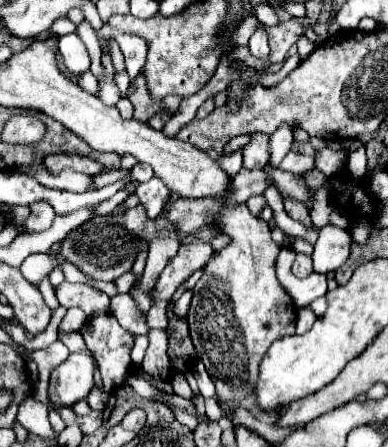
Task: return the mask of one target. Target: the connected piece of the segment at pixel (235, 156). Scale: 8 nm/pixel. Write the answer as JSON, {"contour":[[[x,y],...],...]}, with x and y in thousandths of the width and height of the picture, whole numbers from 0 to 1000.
{"contour":[[[624,333],[562,356],[570,376],[593,394],[606,394],[624,376]]]}

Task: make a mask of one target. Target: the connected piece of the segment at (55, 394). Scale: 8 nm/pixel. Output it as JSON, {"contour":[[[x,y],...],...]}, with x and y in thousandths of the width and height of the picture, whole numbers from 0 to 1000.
{"contour":[[[183,792],[162,814],[152,814],[126,846],[126,899],[137,913],[188,908],[198,895],[219,890],[240,868],[245,805],[235,792]]]}

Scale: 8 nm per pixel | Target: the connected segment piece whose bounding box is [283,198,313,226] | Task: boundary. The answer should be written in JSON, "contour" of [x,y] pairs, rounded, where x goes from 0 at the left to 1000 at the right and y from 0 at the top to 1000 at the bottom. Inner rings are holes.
{"contour":[[[729,443],[729,465],[735,465],[735,474],[740,474],[755,492],[771,492],[771,497],[781,497],[781,501],[807,506],[807,497],[802,497],[802,488],[796,488],[796,474],[791,474],[791,465],[786,465],[781,456],[755,452],[755,443]]]}

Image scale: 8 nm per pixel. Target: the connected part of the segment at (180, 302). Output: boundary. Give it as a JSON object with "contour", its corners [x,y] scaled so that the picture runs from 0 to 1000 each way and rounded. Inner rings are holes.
{"contour":[[[497,644],[474,653],[472,660],[451,676],[451,702],[456,709],[472,711],[482,705],[495,664]]]}

